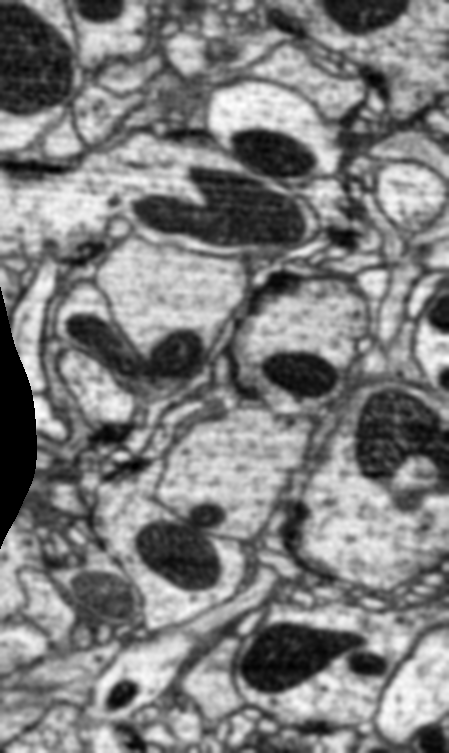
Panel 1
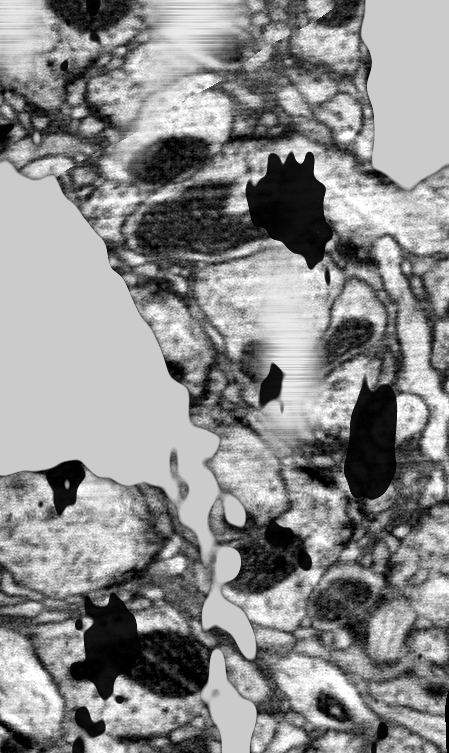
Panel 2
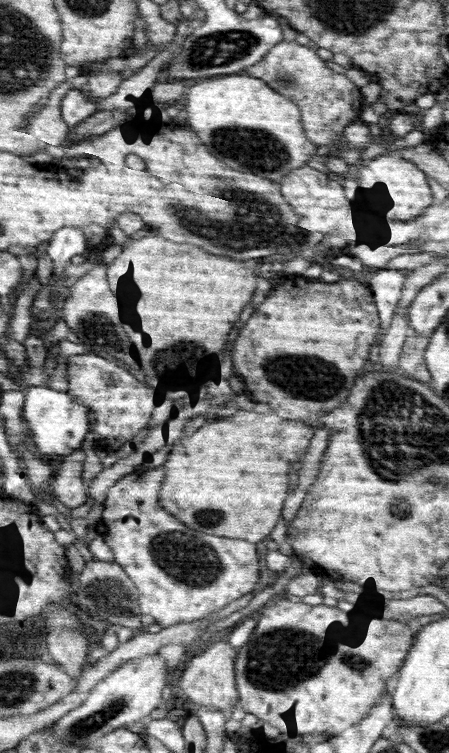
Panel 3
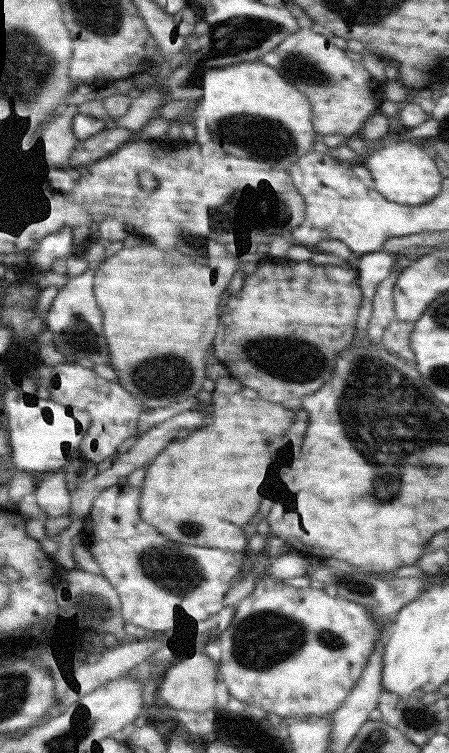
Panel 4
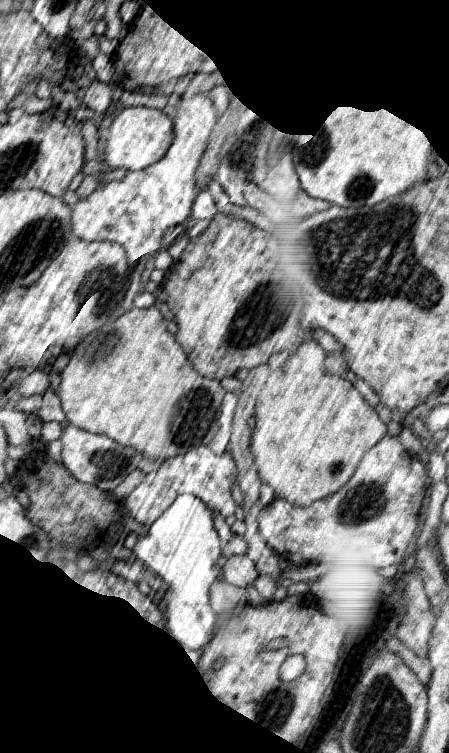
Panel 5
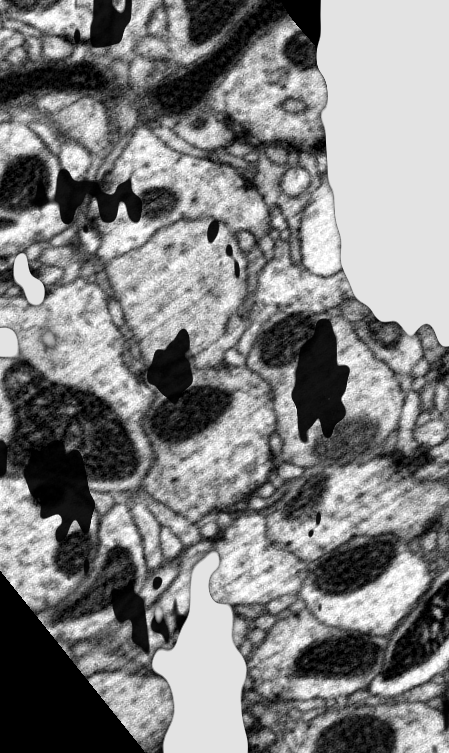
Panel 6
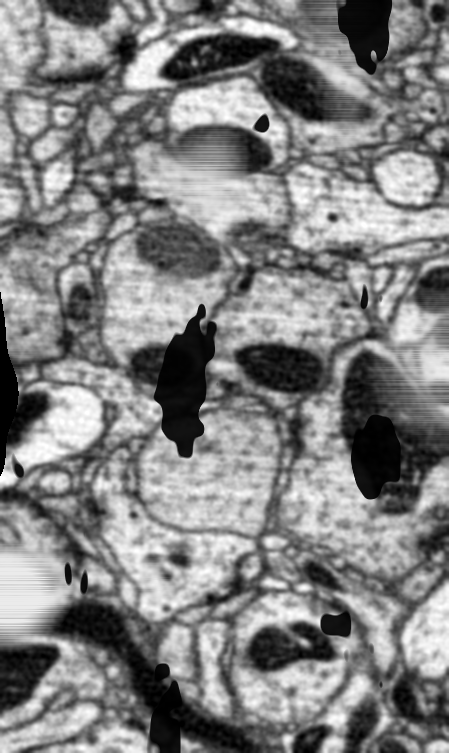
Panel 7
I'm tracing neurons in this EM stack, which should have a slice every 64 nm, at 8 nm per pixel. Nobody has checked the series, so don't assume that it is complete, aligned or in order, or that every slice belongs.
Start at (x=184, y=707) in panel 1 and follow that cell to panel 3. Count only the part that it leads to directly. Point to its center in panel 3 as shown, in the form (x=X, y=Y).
(x=192, y=730)

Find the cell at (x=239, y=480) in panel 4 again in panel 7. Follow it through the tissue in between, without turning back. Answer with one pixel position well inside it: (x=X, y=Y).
(x=218, y=471)

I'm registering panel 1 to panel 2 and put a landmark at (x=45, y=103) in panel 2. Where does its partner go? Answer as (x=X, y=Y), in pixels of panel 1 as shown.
(x=408, y=106)

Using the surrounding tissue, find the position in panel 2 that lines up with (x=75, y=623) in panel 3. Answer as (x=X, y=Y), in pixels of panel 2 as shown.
(x=377, y=627)

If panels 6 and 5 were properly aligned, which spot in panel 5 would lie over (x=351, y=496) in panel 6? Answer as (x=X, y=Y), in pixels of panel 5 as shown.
(x=52, y=320)

